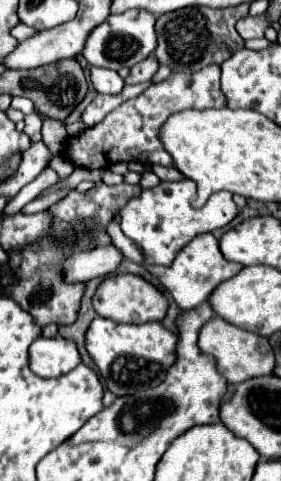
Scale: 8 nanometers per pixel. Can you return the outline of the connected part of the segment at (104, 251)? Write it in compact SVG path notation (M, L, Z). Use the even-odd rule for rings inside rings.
M115 245L83 251L65 261L65 279L73 283L73 281L89 281L95 277L105 277L117 271L117 267L123 261L125 257Z

